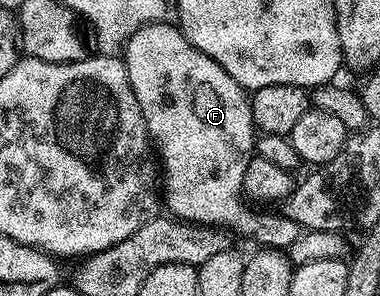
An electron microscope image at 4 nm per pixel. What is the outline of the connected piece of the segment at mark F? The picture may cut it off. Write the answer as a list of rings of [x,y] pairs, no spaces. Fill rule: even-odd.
[[[167,22],[147,23],[141,29],[137,29],[127,38],[127,46],[121,55],[123,62],[127,65],[129,85],[133,85],[133,97],[137,97],[137,105],[141,105],[141,113],[145,117],[147,133],[151,136],[154,150],[157,152],[158,162],[161,164],[161,191],[165,196],[166,210],[168,207],[171,210],[168,212],[174,218],[183,220],[184,223],[197,223],[205,227],[220,227],[232,236],[244,235],[247,239],[256,239],[259,245],[267,249],[291,248],[300,235],[301,228],[299,224],[293,222],[292,219],[288,219],[286,214],[283,213],[279,213],[279,215],[258,215],[255,212],[258,210],[248,202],[243,194],[245,165],[249,165],[251,156],[256,154],[257,151],[257,132],[255,130],[255,122],[251,112],[251,100],[248,92],[237,80],[229,77],[229,73],[225,73],[225,69],[221,69],[221,65],[217,65],[217,61],[213,61],[213,57],[201,53],[201,49],[197,49],[190,43],[174,22]]]

